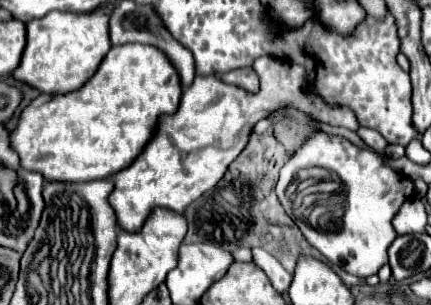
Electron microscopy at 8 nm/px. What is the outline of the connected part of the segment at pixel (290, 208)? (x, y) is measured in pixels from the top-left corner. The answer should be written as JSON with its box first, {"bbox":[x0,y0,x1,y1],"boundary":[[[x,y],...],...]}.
{"bbox":[276,133,414,277],"boundary":[[[318,133],[310,135],[280,169],[276,193],[286,213],[294,219],[312,247],[316,247],[330,263],[342,267],[344,271],[358,277],[368,277],[378,273],[380,267],[388,263],[388,247],[398,237],[392,227],[392,219],[396,217],[402,203],[414,197],[414,183],[410,177],[388,167],[382,155],[356,147],[344,137]]]}

